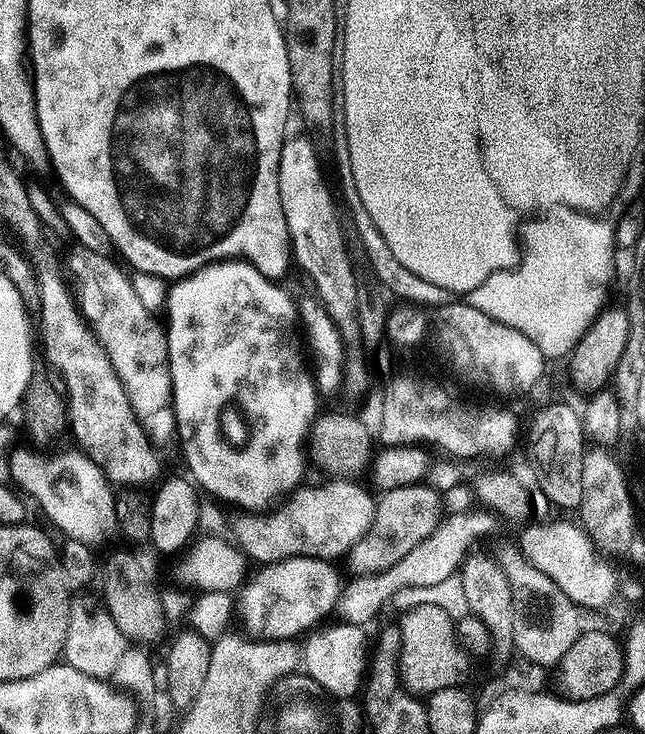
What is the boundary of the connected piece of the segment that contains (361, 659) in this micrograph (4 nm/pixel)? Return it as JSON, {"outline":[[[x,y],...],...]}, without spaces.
{"outline":[[[339,622],[332,624],[330,628],[321,627],[313,631],[307,637],[309,640],[303,641],[302,668],[313,685],[317,689],[325,688],[329,697],[352,698],[355,692],[357,695],[361,691],[366,680],[370,667],[370,640],[364,637],[366,632],[363,627]]]}

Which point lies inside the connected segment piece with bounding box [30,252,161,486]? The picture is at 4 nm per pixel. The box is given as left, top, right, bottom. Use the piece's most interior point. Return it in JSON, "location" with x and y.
{"location":[100,417]}

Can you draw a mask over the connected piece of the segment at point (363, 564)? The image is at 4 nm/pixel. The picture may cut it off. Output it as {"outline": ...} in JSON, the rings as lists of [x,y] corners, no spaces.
{"outline":[[[423,482],[383,493],[375,501],[375,507],[371,526],[346,555],[350,573],[356,576],[378,575],[402,561],[442,519],[441,493],[428,488]]]}

